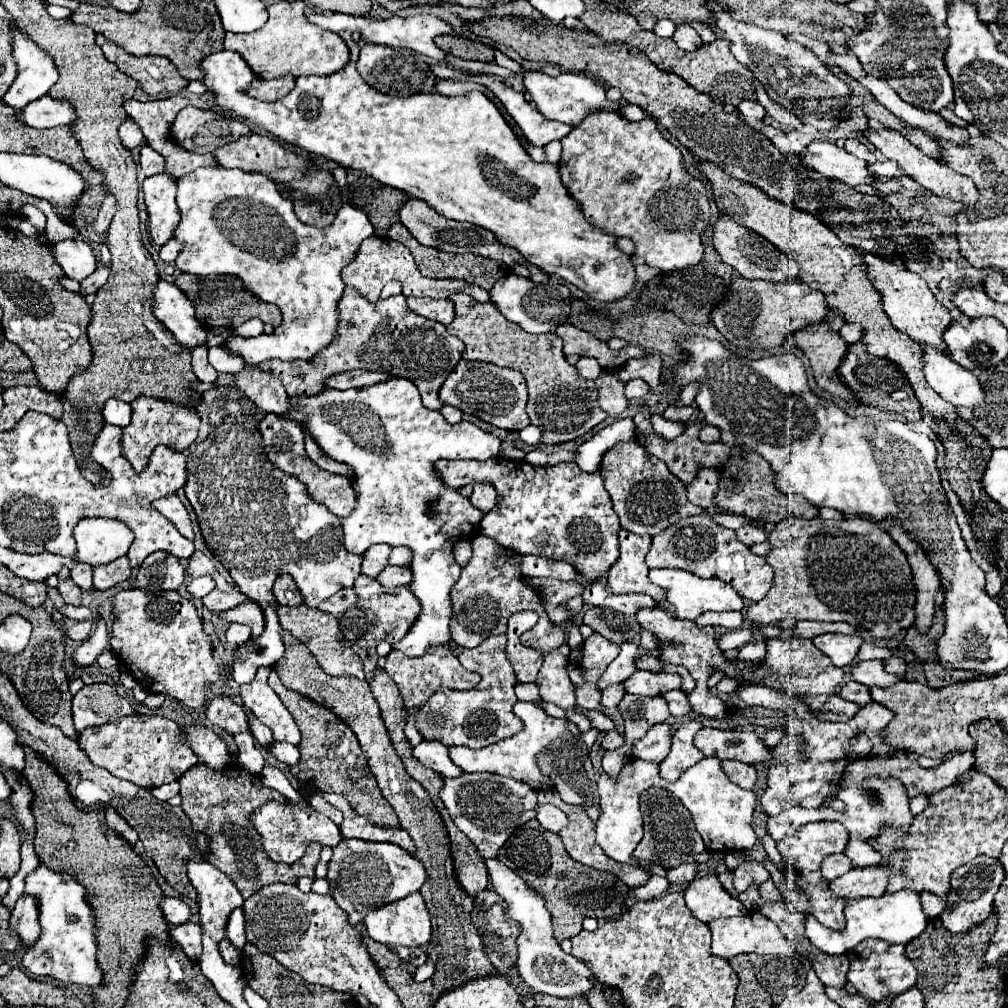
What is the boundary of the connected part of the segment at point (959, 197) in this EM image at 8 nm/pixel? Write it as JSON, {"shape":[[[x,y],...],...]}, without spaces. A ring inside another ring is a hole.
{"shape":[[[878,124],[878,126],[866,126],[862,130],[858,130],[864,138],[868,138],[876,150],[880,150],[888,160],[894,160],[898,162],[898,166],[910,176],[914,178],[920,186],[928,188],[932,194],[936,196],[944,196],[944,198],[950,198],[954,202],[962,202],[964,206],[972,208],[976,202],[978,202],[978,188],[976,184],[968,178],[968,176],[962,176],[958,172],[954,172],[950,166],[946,166],[944,162],[938,162],[936,158],[930,158],[926,154],[922,154],[914,144],[910,144],[902,134],[898,134],[896,130],[890,130],[886,128],[884,124]]]}

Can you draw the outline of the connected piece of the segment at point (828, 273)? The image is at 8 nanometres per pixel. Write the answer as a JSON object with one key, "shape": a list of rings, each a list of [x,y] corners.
{"shape":[[[702,160],[702,162],[698,162],[696,168],[712,184],[712,196],[714,196],[714,202],[716,202],[720,214],[730,216],[738,224],[744,224],[746,228],[754,230],[756,234],[764,236],[768,242],[778,246],[782,252],[786,252],[800,268],[798,278],[804,284],[808,284],[812,290],[820,290],[826,296],[828,308],[842,310],[846,322],[862,324],[864,326],[862,340],[866,344],[868,354],[894,360],[906,372],[906,376],[916,392],[918,402],[922,404],[924,410],[930,412],[930,416],[950,420],[950,424],[954,424],[954,420],[958,420],[956,408],[952,404],[948,404],[946,400],[942,400],[924,380],[920,346],[914,340],[910,340],[910,336],[898,332],[890,324],[886,312],[882,312],[882,302],[878,298],[878,292],[874,292],[874,286],[866,280],[866,274],[862,272],[862,260],[858,260],[858,252],[852,246],[844,244],[826,224],[822,224],[812,214],[802,212],[796,206],[790,206],[786,202],[772,200],[758,186],[728,176],[716,164]]]}

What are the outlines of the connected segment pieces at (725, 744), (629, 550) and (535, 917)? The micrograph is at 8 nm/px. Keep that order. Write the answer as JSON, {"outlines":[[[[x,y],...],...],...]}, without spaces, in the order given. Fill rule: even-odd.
{"outlines":[[[[702,728],[694,736],[694,746],[704,756],[738,760],[744,764],[768,764],[772,758],[756,732],[722,732],[714,728]]],[[[620,528],[618,542],[620,542],[620,558],[608,570],[608,588],[614,594],[644,592],[644,594],[650,594],[654,600],[664,602],[666,596],[662,588],[650,584],[648,568],[644,562],[644,556],[650,550],[652,538],[638,536]]],[[[488,858],[488,860],[484,860],[484,864],[486,864],[494,892],[498,892],[498,896],[508,906],[508,916],[512,920],[516,920],[522,928],[522,932],[518,936],[518,958],[516,958],[518,976],[534,992],[542,992],[542,994],[550,994],[550,996],[558,996],[558,998],[584,996],[586,992],[590,992],[592,984],[596,982],[596,976],[592,976],[592,972],[590,972],[590,968],[586,968],[586,964],[582,964],[574,956],[562,952],[560,944],[554,940],[550,914],[546,912],[544,900],[540,896],[536,896],[536,892],[532,888],[528,888],[528,884],[520,876],[510,872],[510,868],[500,864],[498,860]]]]}

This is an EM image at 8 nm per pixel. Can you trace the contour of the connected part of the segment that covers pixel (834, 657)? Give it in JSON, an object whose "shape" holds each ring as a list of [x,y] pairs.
{"shape":[[[822,634],[812,640],[818,650],[822,650],[826,656],[832,660],[832,664],[837,667],[852,665],[862,638],[860,636],[844,636],[844,634]]]}

